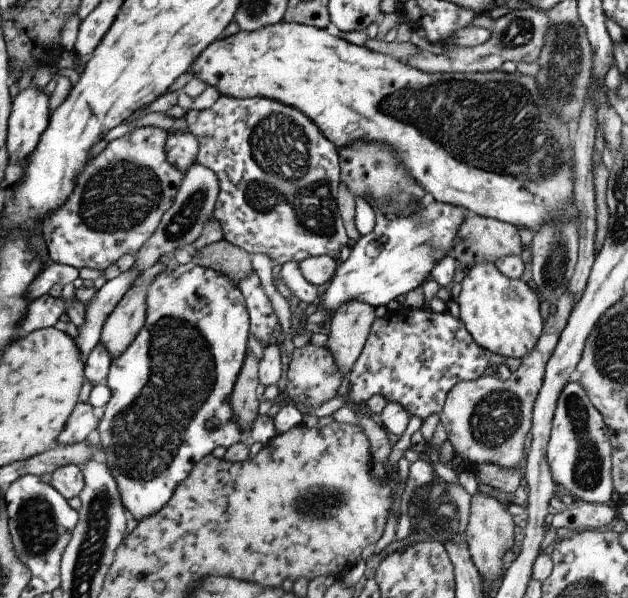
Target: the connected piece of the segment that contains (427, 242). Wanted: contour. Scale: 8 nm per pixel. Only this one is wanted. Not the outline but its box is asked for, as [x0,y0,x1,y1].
[319,201,464,314]

